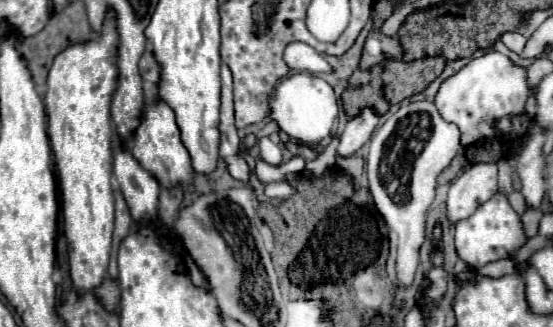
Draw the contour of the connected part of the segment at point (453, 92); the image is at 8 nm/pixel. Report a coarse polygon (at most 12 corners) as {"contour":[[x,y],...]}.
{"contour":[[493,50],[447,78],[435,106],[461,144],[521,114],[525,68]]}

